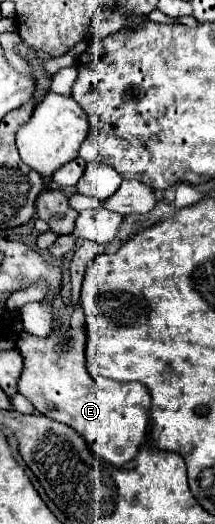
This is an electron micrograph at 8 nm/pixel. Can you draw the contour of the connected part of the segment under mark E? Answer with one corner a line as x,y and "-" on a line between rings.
60,324
46,340
22,332
18,350
24,356
18,392
22,392
38,412
72,426
100,458
118,468
138,454
148,434
150,392
138,382
114,382
103,377
103,382
98,384
86,368
84,330
74,332

